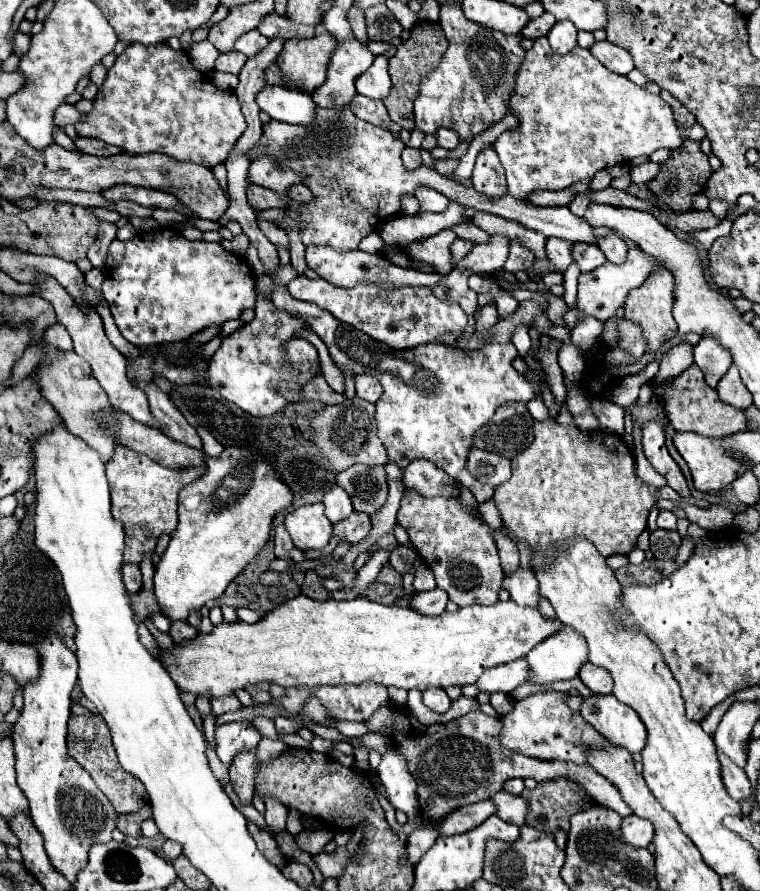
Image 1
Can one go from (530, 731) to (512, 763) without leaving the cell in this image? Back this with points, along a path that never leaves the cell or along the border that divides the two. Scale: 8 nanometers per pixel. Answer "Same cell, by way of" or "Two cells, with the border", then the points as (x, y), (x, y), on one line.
Two cells, with the border (500, 717), (502, 722), (500, 743), (503, 748), (537, 760), (588, 765)

